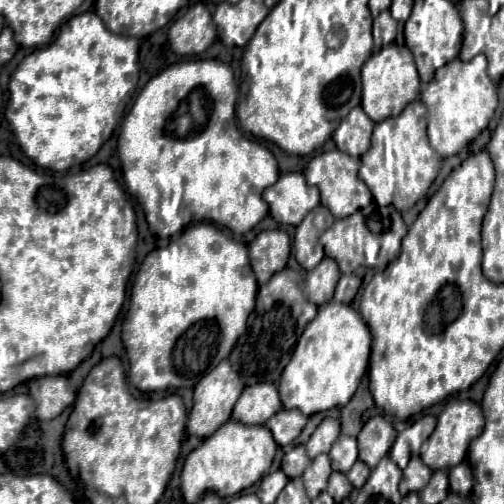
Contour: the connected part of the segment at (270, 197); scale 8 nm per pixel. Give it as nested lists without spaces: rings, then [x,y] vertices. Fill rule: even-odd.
[[[285,173],[279,177],[279,181],[271,187],[265,189],[263,199],[269,203],[269,213],[277,223],[283,225],[297,225],[301,223],[301,219],[305,219],[305,215],[319,205],[319,191],[317,187],[309,187],[305,183],[303,173]]]

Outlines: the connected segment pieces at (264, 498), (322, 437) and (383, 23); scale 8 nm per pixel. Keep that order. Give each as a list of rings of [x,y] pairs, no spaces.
[[[281,469],[267,473],[257,489],[257,497],[261,499],[261,503],[275,503],[277,495],[281,493],[281,489],[285,487],[287,481],[289,481],[289,477]]]
[[[325,417],[319,423],[319,427],[311,433],[311,437],[309,437],[307,445],[305,445],[307,455],[313,459],[313,457],[317,457],[321,453],[327,453],[339,435],[341,435],[341,419]]]
[[[383,11],[373,20],[372,34],[374,40],[374,52],[381,50],[381,47],[390,44],[396,38],[398,24],[392,18],[389,11]]]

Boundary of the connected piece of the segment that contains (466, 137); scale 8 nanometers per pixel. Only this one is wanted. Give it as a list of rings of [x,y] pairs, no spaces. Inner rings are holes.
[[[477,55],[471,61],[455,59],[445,63],[445,67],[435,71],[433,81],[421,93],[421,101],[430,117],[427,136],[431,149],[441,157],[457,155],[489,125],[497,109],[497,85],[487,75],[485,55]]]

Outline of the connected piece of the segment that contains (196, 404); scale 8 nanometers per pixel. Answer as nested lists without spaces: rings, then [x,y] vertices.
[[[223,359],[211,373],[203,375],[201,381],[195,385],[195,397],[193,397],[193,409],[187,421],[187,433],[201,439],[213,435],[213,431],[217,431],[217,427],[221,427],[221,423],[225,423],[231,417],[233,405],[239,399],[243,387],[245,385],[241,383],[239,375],[231,369],[227,359]]]

